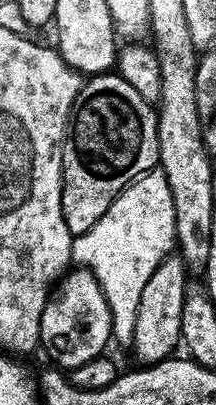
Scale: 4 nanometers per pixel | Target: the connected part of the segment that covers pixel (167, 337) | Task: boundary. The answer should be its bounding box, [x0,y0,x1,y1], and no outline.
[132,252,188,366]

